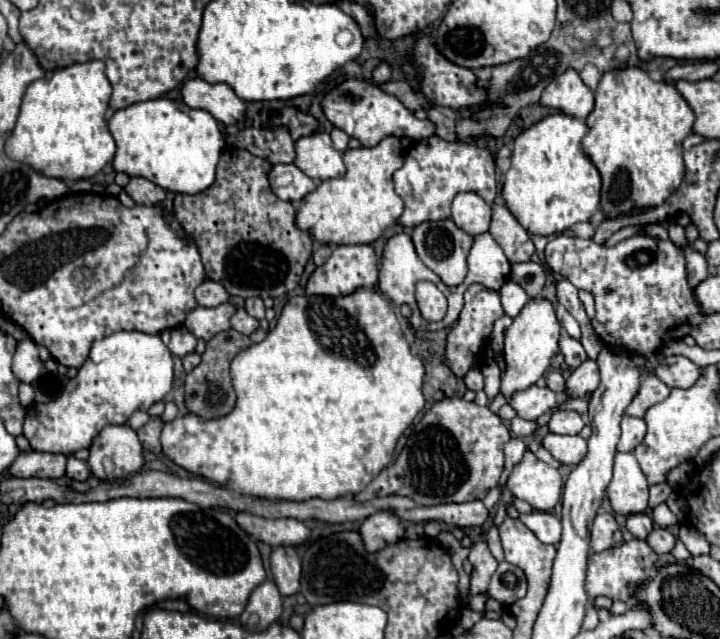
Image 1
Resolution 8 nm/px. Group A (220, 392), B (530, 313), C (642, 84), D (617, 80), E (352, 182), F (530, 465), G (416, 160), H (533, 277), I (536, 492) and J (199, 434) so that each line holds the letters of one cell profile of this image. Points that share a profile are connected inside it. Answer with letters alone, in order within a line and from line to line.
A
B
C D
E
F I
G
H
J

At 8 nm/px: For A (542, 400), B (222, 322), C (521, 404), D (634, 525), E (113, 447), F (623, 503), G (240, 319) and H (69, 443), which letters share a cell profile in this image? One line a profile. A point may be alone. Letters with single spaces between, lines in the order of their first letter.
A C
B
D
E
F
G
H

